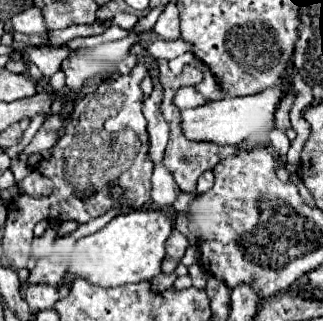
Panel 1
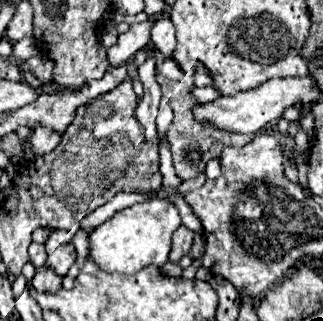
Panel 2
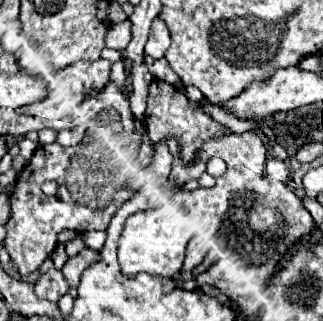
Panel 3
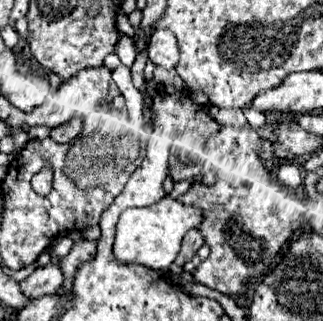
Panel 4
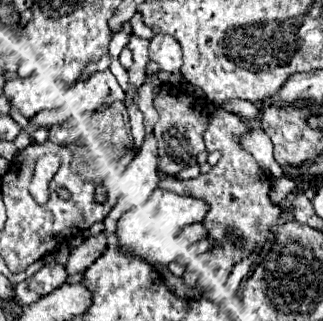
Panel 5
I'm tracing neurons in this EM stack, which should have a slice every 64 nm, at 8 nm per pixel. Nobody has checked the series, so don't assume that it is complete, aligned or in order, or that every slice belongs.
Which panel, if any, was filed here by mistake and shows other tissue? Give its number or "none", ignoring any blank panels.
none

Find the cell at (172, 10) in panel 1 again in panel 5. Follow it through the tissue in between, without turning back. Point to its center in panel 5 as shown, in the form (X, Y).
(165, 50)

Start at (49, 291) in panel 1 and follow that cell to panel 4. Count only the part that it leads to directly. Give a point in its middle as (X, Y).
(46, 281)

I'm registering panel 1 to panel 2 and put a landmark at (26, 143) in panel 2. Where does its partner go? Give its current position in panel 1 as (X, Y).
(31, 135)

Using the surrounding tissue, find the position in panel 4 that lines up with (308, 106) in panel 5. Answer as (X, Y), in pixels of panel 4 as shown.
(307, 107)

